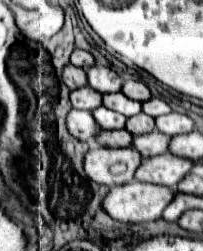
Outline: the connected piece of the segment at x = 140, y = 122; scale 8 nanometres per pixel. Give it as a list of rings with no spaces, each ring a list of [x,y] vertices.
[[[136,114],[136,116],[128,118],[126,130],[128,130],[132,136],[136,136],[136,134],[144,134],[144,132],[150,132],[150,130],[154,130],[154,118],[144,116],[144,114]]]

